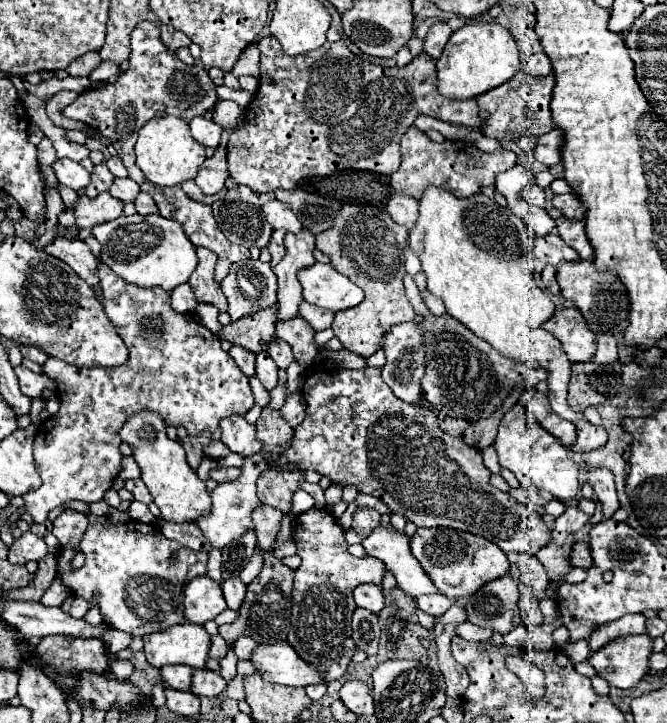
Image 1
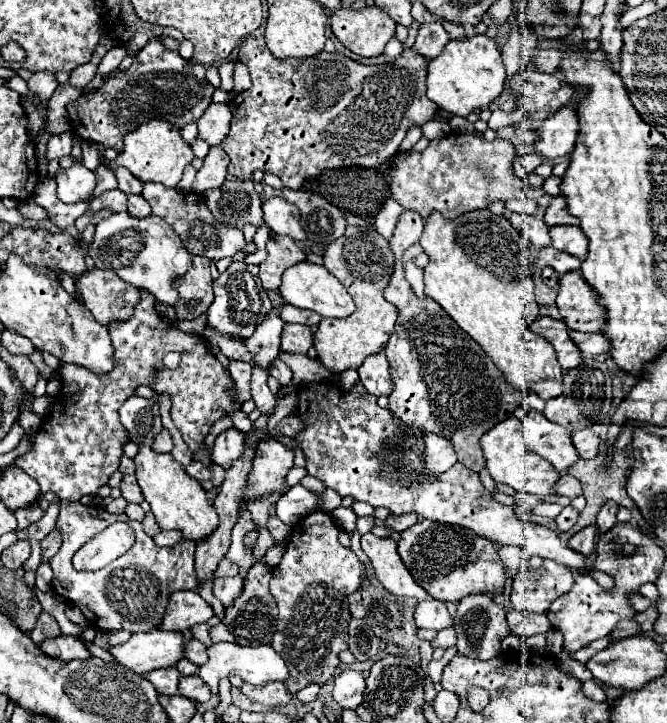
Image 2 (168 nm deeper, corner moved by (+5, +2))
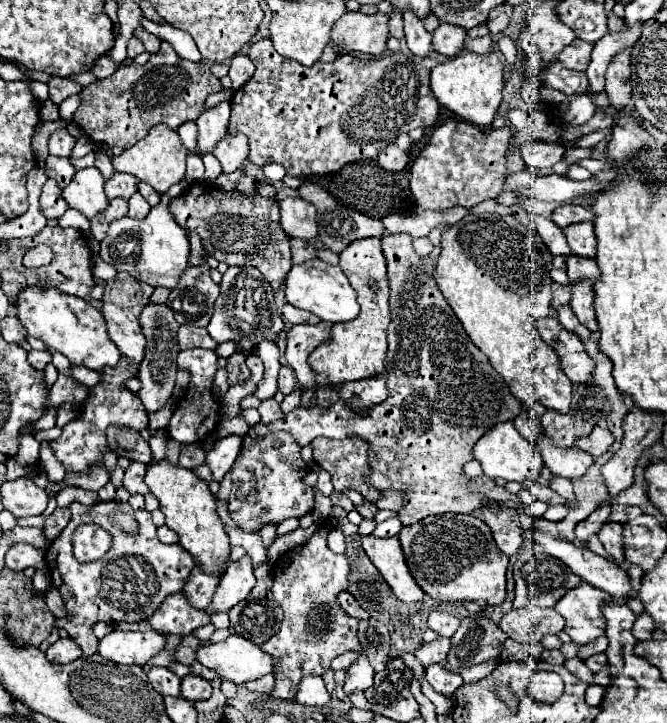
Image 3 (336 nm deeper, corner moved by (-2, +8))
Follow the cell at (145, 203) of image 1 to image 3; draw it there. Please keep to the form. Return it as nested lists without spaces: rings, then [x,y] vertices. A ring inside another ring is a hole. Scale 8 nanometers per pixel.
[[[138,192],[128,200],[128,204],[130,204],[130,210],[128,210],[128,216],[130,216],[130,218],[138,218],[138,220],[142,220],[142,218],[146,218],[148,212],[150,212],[148,202],[146,202]]]

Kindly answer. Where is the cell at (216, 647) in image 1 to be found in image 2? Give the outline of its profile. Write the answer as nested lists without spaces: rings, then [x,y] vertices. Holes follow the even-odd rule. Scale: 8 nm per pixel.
[[[189,640],[187,642],[187,652],[185,652],[185,658],[187,660],[191,660],[191,662],[195,662],[195,664],[205,664],[207,660],[209,660],[209,656],[207,656],[207,646],[203,644],[203,642],[199,642],[199,640]]]

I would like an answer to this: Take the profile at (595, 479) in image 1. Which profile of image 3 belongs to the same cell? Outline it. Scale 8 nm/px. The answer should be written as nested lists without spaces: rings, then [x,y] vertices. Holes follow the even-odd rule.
[[[604,524],[598,532],[606,552],[614,558],[616,564],[624,566],[624,538],[622,538],[622,526],[620,524]]]

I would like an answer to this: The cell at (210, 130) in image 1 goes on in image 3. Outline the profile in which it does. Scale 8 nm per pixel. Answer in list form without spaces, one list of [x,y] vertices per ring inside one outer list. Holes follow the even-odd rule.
[[[204,154],[204,156],[202,156],[202,162],[204,162],[204,168],[206,168],[204,180],[206,180],[206,182],[214,182],[214,180],[220,176],[220,172],[222,172],[220,162],[218,162],[212,154]]]

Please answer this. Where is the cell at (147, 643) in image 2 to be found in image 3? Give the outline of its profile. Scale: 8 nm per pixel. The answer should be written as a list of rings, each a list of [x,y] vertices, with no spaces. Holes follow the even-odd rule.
[[[112,630],[98,644],[98,654],[114,664],[146,664],[154,654],[158,654],[166,644],[166,638],[158,632],[138,630],[122,632]]]

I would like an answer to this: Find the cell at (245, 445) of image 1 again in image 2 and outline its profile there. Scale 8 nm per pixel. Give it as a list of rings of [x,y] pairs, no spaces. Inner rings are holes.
[[[237,428],[223,430],[213,446],[213,462],[221,464],[223,468],[229,468],[235,460],[243,456],[245,450],[245,434]]]

